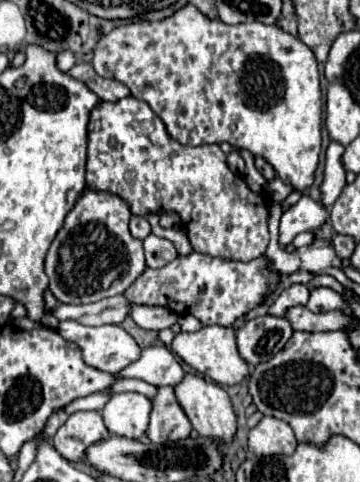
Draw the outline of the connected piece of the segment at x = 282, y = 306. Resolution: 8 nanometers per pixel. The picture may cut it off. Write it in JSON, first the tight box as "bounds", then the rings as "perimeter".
{"bounds":[268,284,310,316],"perimeter":[[[290,284],[288,288],[282,290],[282,294],[276,298],[276,302],[270,306],[268,312],[272,316],[284,316],[284,312],[288,308],[298,306],[298,304],[306,304],[308,294],[310,294],[310,290],[306,288],[306,284]]]}

